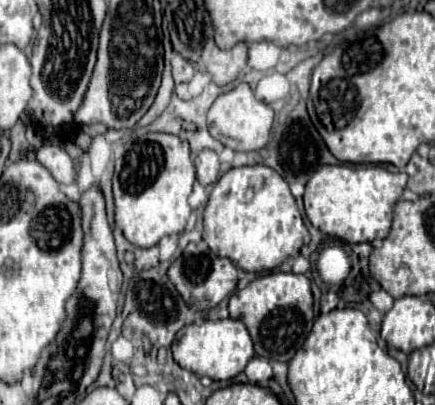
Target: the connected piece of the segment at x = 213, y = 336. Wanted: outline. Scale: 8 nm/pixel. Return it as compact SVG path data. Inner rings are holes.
M233 318L189 324L177 334L177 340L173 342L175 362L197 376L209 376L211 380L231 380L233 376L245 370L247 362L253 356L255 356L255 350L247 328L243 326L243 322Z

